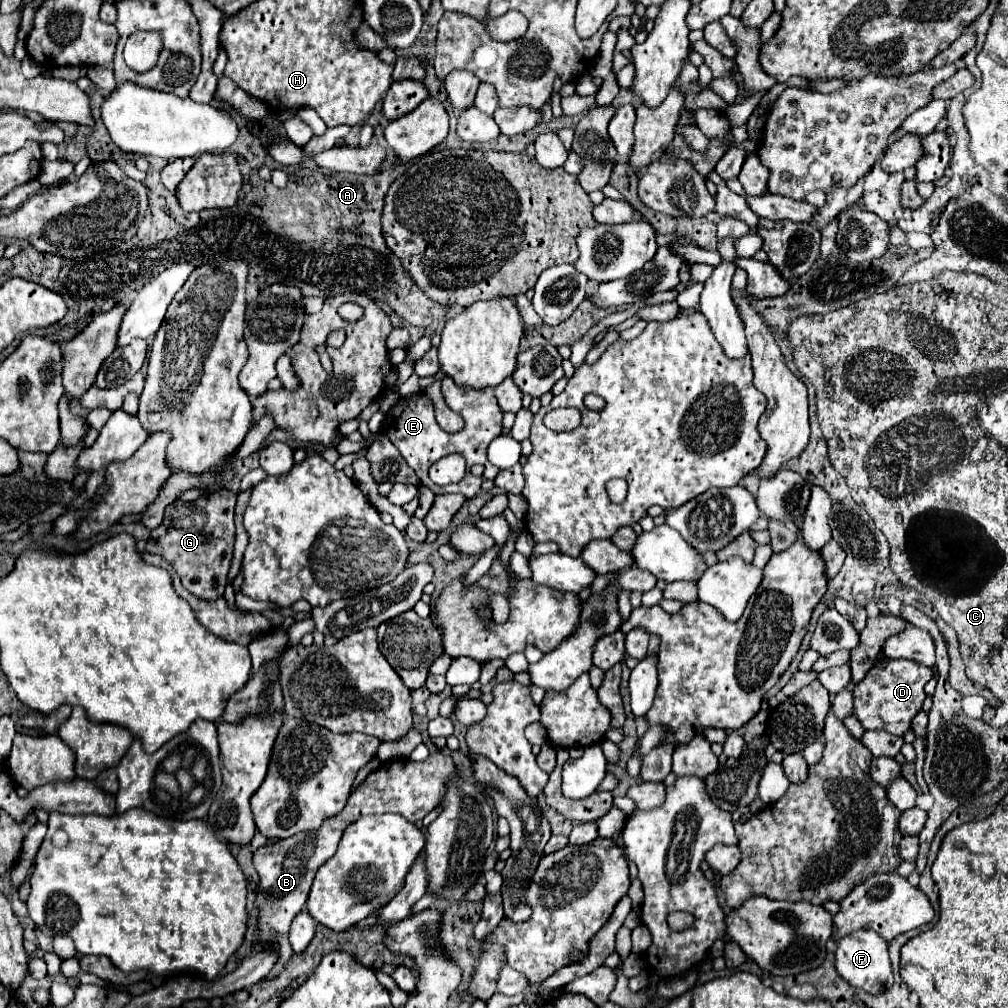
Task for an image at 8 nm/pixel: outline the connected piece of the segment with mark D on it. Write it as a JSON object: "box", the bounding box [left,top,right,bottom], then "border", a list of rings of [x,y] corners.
{"box":[853,659,933,737],"border":[[[907,659],[877,661],[861,683],[853,687],[853,715],[861,721],[863,729],[883,729],[891,735],[903,737],[911,729],[911,719],[921,711],[925,701],[925,683],[933,677],[929,667],[919,667]]]}

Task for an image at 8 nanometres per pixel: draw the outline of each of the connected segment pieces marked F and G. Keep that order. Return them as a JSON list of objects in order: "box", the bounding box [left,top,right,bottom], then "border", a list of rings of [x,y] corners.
[{"box":[835,931,893,995],"border":[[[857,931],[855,935],[849,935],[847,939],[837,941],[837,953],[835,953],[835,967],[837,973],[855,989],[863,989],[869,995],[883,995],[893,987],[893,973],[887,953],[887,941],[879,939],[879,935],[873,935],[873,931]]]},{"box":[143,489,237,601],"border":[[[223,489],[215,495],[199,497],[191,503],[171,503],[165,509],[161,525],[151,531],[143,553],[155,553],[165,557],[181,577],[183,587],[195,597],[205,601],[219,599],[227,585],[227,571],[233,555],[235,499],[237,495],[233,491]]]}]

